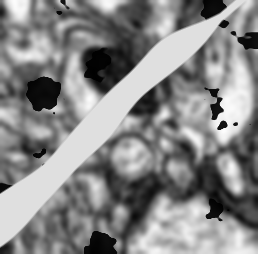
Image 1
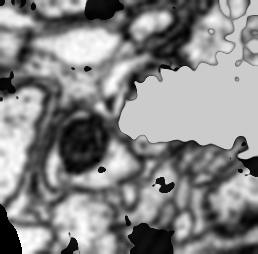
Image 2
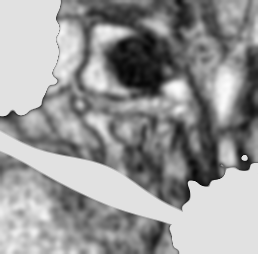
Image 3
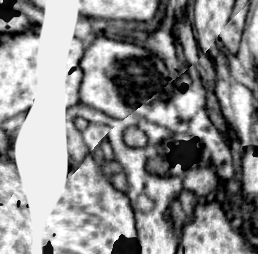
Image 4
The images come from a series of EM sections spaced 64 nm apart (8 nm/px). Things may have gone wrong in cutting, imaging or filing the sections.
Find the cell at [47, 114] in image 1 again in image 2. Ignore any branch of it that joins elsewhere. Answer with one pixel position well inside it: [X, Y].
[129, 190]

